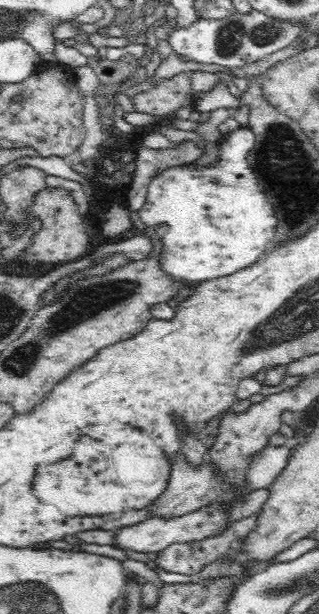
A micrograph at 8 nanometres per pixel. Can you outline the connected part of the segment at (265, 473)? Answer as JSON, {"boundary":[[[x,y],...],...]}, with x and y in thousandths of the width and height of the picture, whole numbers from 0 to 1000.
{"boundary":[[[834,725],[784,754],[774,767],[777,785],[784,785],[784,800],[803,796],[843,796],[859,775],[897,757],[897,748],[915,741],[906,725],[850,726]]]}

